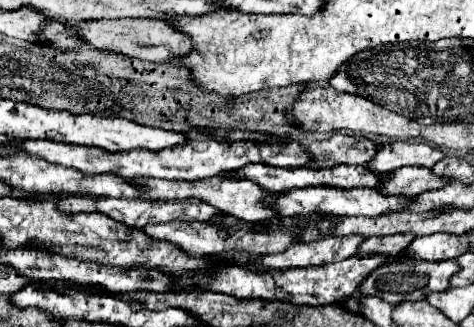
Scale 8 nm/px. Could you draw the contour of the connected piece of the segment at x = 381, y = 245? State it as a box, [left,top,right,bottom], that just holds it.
[358,233,416,257]

